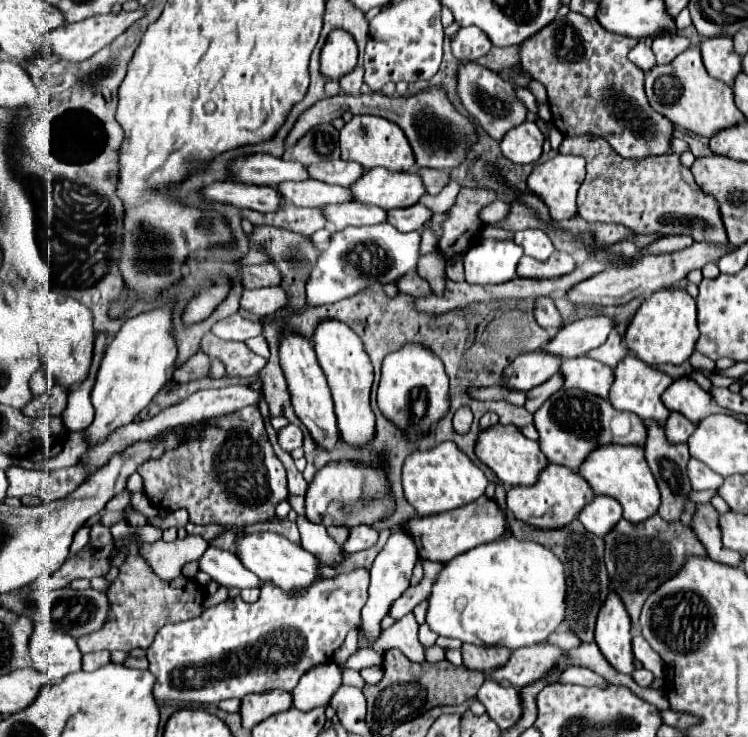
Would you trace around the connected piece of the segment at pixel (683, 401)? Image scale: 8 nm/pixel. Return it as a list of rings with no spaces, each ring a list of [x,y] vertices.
[[[688,378],[674,380],[668,388],[668,392],[662,394],[662,400],[668,410],[680,412],[694,424],[698,424],[704,416],[728,412],[728,410],[720,408],[706,390],[702,390],[694,380],[688,380]]]

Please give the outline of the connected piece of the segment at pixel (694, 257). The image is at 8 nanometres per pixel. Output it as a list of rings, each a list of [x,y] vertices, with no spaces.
[[[694,242],[690,248],[674,254],[660,254],[660,256],[646,256],[636,260],[632,266],[624,268],[606,268],[604,272],[590,276],[588,280],[582,280],[580,284],[572,286],[566,292],[566,298],[574,306],[584,306],[584,304],[596,304],[596,306],[620,306],[628,304],[632,298],[638,296],[650,296],[656,290],[664,290],[674,286],[678,280],[686,278],[686,274],[694,268],[702,268],[706,262],[718,260],[728,250],[732,248],[730,242],[726,244],[710,244],[710,242]]]

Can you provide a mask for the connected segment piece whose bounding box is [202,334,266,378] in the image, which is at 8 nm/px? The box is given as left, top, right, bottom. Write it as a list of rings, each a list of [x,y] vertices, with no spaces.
[[[214,334],[202,338],[202,352],[210,358],[218,358],[226,366],[226,374],[238,378],[254,376],[266,364],[266,360],[256,356],[244,342],[226,342]]]

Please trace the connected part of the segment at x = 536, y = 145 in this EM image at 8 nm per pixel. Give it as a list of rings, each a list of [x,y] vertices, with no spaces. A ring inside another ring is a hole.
[[[524,122],[512,128],[502,140],[502,154],[516,164],[532,164],[540,158],[544,134],[536,122]]]

